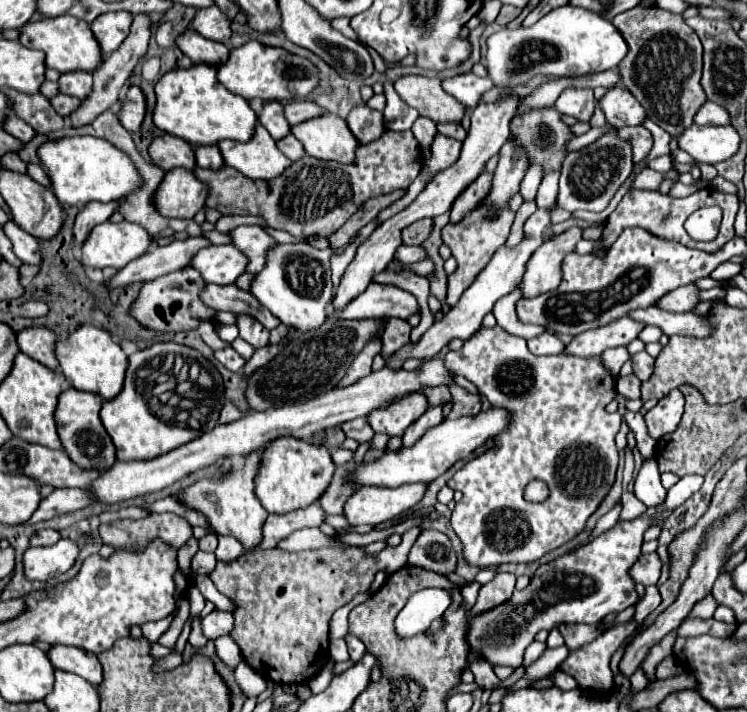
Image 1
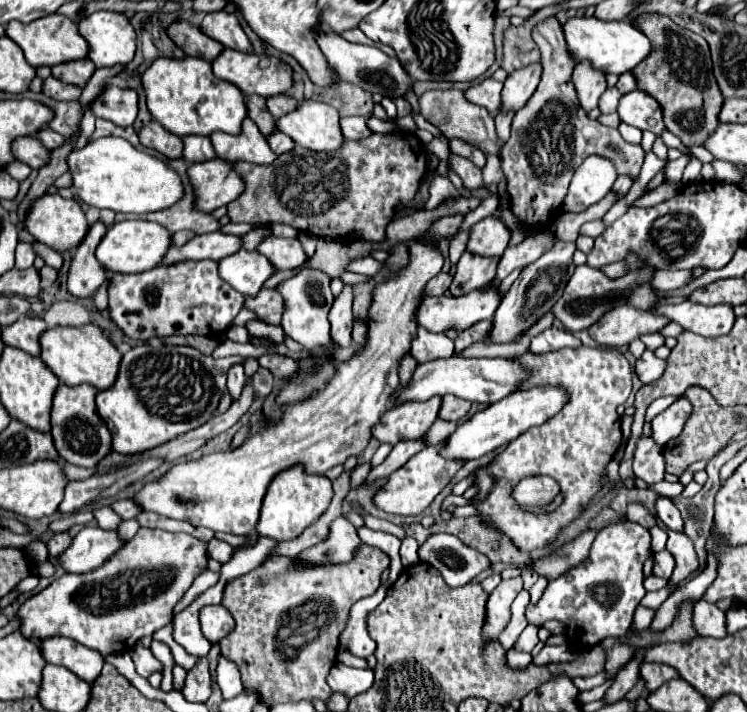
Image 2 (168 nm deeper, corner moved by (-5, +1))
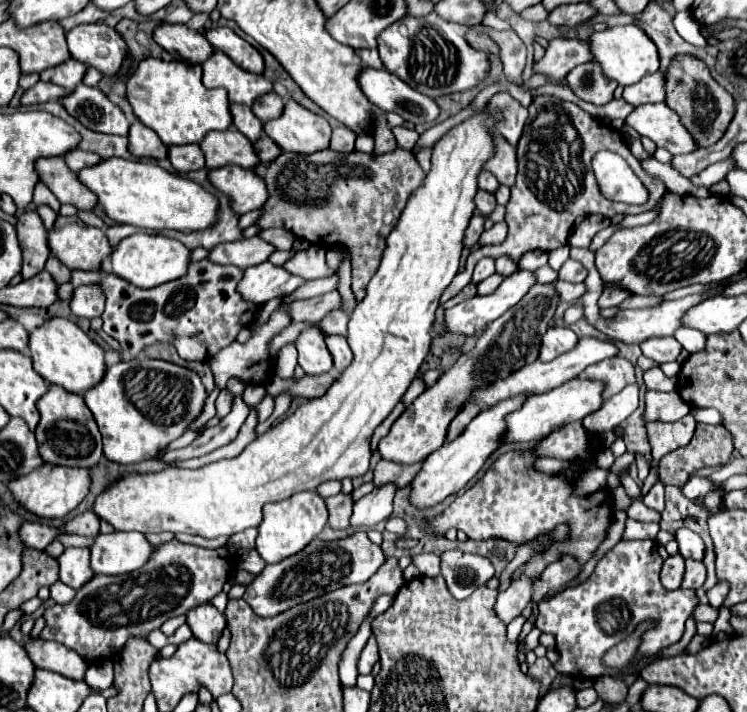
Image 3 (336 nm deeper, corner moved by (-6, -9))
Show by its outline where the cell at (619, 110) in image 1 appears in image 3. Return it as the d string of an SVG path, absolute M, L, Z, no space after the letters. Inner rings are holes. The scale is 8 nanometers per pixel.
M664 103L636 107L628 115L626 123L640 135L650 137L658 147L664 147L672 155L686 155L700 147L690 131L680 123L676 111L672 111Z

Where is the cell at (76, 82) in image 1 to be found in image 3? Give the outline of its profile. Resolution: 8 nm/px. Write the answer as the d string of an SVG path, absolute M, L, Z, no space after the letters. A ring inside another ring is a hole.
M68 59L56 67L50 67L46 71L40 73L40 79L42 81L48 81L48 83L54 83L54 85L60 85L64 87L66 91L74 91L74 87L82 81L86 73L86 65L76 61L76 59Z

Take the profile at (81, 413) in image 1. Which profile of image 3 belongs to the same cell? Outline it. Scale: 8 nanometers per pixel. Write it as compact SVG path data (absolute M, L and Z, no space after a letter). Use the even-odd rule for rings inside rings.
M50 385L48 393L44 393L36 407L40 411L40 423L34 431L38 441L38 451L44 463L50 465L66 465L66 467L94 467L102 457L102 437L96 427L96 421L82 401L80 395L68 393L64 387Z

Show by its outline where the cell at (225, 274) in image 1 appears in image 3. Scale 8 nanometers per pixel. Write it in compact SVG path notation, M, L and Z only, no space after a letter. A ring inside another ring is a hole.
M270 261L260 263L256 267L248 267L244 271L244 279L240 281L240 293L244 299L264 305L270 299L292 293L304 279L288 273L284 267L276 267Z

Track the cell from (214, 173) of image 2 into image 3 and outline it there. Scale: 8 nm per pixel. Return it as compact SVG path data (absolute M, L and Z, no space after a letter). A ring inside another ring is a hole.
M230 165L222 169L212 169L208 177L216 189L232 199L234 211L240 215L252 209L260 209L268 199L266 183L254 173L254 169Z

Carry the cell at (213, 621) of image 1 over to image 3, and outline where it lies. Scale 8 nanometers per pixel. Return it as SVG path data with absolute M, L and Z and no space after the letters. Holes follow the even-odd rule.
M212 603L190 609L186 613L186 623L192 629L194 637L204 643L216 643L222 635L222 629L226 627L224 615Z

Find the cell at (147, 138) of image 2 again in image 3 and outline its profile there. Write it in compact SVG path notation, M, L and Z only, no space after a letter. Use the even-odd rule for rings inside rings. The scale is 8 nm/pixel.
M140 121L130 125L128 133L128 149L134 157L152 157L152 159L166 159L168 157L168 147L160 141L160 137L142 125Z

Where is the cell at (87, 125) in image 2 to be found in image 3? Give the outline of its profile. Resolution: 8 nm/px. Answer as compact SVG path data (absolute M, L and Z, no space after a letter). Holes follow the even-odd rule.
M43 205L43 206L40 206L39 208L37 208L37 212L40 215L40 217L44 223L45 229L47 231L50 231L57 218L57 213L55 213L47 205Z

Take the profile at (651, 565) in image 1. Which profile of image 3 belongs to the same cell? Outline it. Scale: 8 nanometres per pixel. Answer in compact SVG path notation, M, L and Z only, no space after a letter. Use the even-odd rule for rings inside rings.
M680 553L674 557L668 557L662 567L662 585L668 591L680 589L682 579L684 579L684 569L686 569L686 565L684 565L684 557Z

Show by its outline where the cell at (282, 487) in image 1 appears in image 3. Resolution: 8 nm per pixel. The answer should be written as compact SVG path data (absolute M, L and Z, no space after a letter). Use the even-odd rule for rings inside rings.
M316 491L296 493L290 499L268 503L264 505L264 519L258 525L256 551L266 563L280 563L282 559L302 551L312 539L316 539L316 535L324 529L326 521L328 521L328 511L324 499L316 495Z

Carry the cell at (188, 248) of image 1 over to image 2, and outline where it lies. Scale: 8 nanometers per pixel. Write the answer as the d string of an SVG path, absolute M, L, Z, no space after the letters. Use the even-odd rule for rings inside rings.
M221 231L203 233L203 235L195 235L183 247L171 247L163 257L161 265L177 265L183 261L199 261L199 259L219 261L239 249L241 249L241 241L235 235L225 235Z

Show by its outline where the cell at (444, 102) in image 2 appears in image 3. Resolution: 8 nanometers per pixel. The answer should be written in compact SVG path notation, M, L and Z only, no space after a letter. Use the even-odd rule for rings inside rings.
M496 135L496 155L486 163L486 171L490 171L506 187L516 183L516 149L502 135Z

